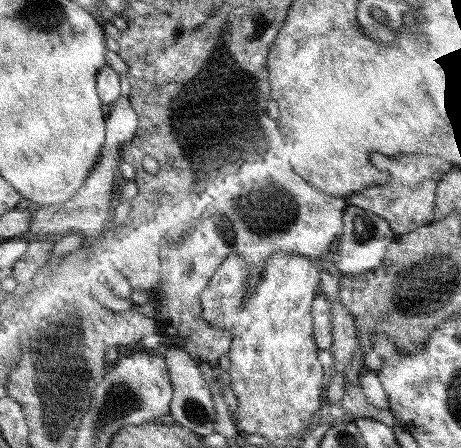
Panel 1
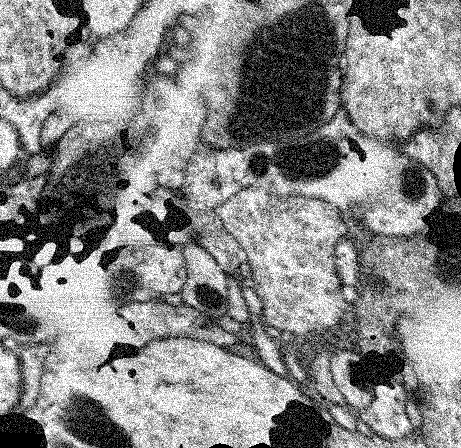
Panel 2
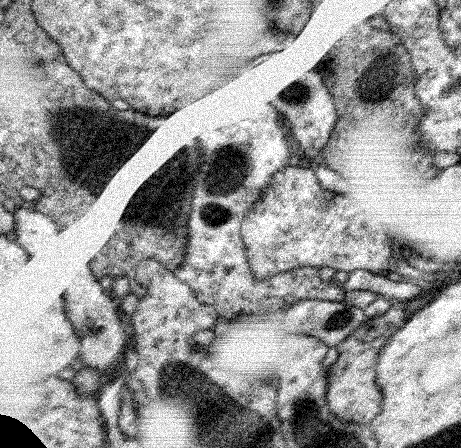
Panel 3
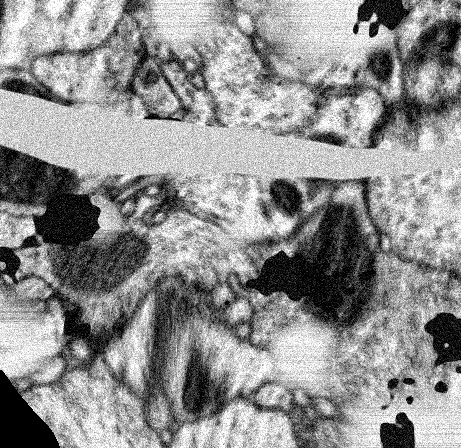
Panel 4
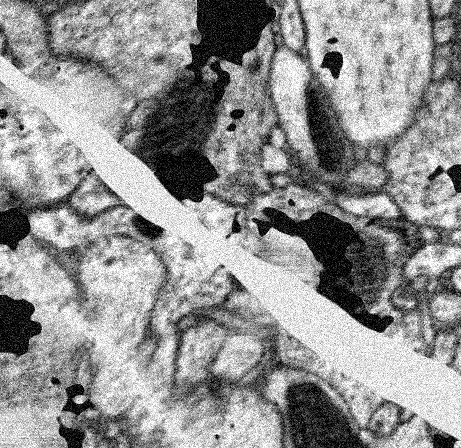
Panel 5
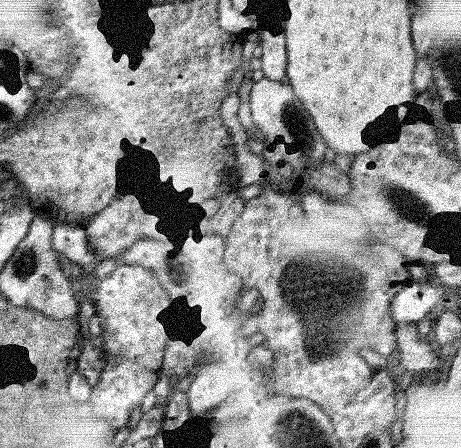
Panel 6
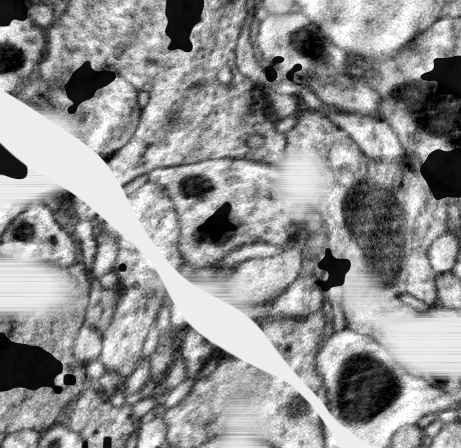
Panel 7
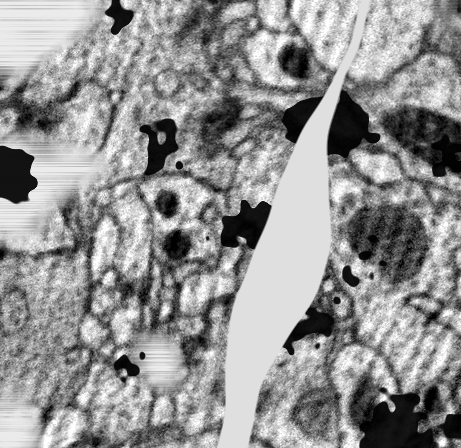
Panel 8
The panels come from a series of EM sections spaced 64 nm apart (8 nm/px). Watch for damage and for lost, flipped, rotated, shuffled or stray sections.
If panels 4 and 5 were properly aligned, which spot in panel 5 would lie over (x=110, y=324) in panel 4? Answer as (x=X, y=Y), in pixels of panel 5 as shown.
(x=388, y=227)

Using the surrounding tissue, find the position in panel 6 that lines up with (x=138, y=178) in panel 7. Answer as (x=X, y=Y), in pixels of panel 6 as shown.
(x=126, y=254)

